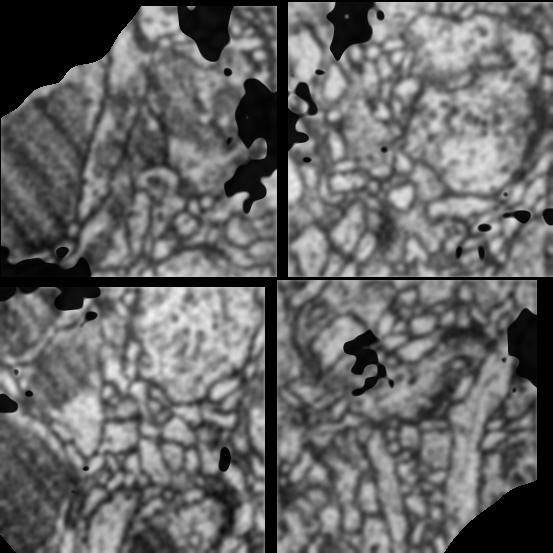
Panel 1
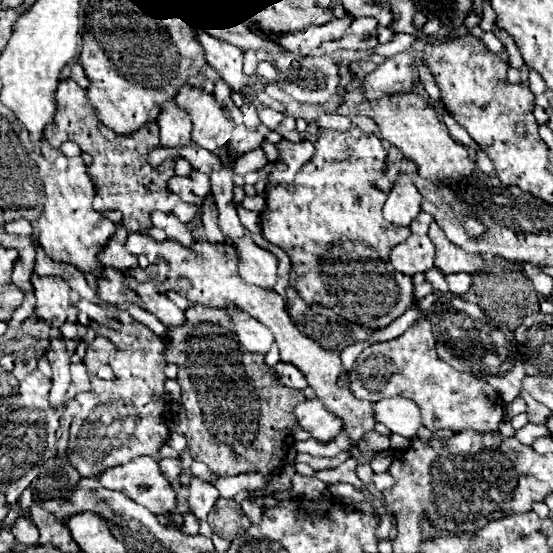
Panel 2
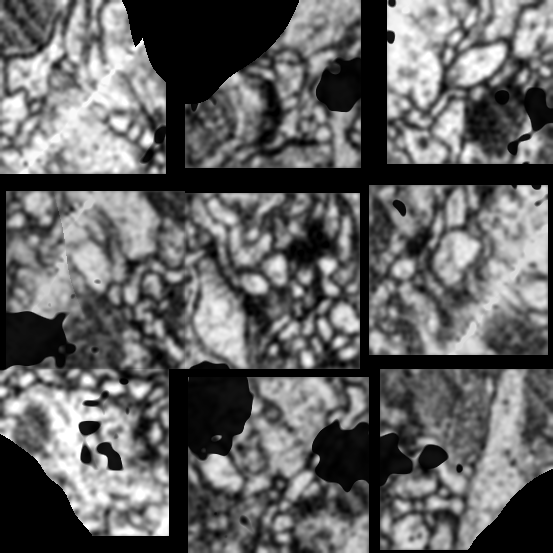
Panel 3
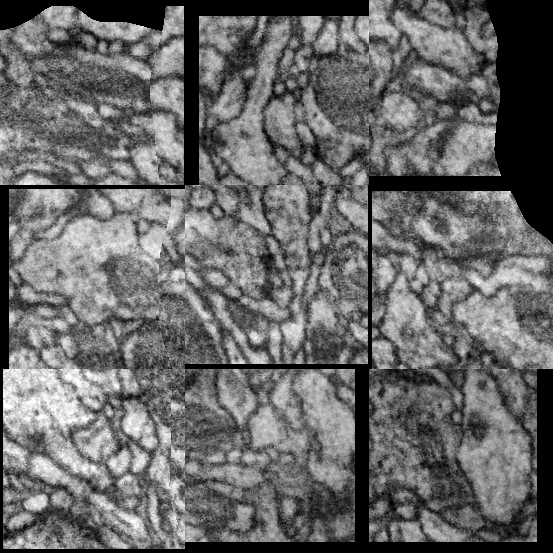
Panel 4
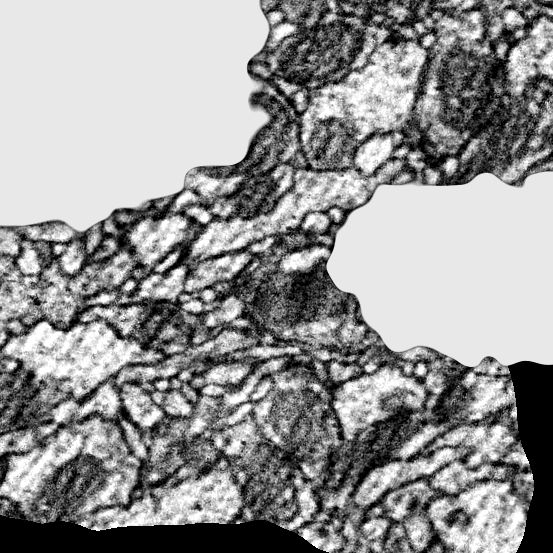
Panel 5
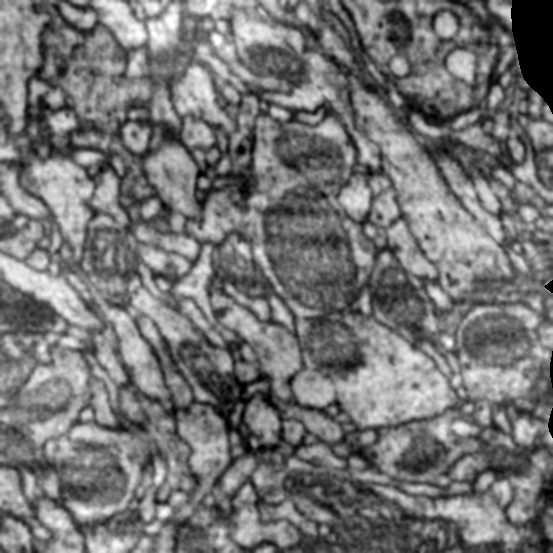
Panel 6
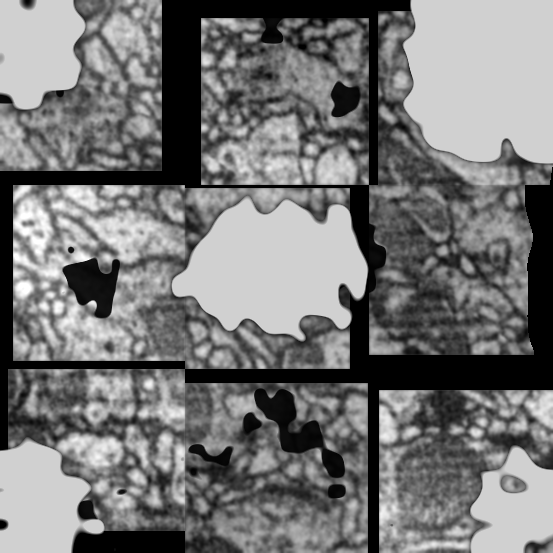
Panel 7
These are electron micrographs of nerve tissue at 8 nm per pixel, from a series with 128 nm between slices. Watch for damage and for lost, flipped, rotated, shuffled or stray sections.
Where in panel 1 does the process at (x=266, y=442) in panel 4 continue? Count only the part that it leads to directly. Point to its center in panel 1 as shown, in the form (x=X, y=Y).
(x=107, y=527)

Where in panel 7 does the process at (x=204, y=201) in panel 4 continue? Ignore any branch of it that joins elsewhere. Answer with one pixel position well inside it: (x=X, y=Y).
(x=223, y=359)

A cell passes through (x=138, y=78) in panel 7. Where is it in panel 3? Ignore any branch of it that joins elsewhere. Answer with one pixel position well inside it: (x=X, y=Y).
(x=14, y=110)

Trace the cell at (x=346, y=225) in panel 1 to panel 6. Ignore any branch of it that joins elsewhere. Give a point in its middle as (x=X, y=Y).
(x=263, y=419)

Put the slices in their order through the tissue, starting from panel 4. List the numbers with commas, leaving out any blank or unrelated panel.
4, 6, 5, 2, 7, 3, 1

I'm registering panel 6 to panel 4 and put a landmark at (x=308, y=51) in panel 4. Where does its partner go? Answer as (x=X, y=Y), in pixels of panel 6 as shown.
(x=132, y=529)

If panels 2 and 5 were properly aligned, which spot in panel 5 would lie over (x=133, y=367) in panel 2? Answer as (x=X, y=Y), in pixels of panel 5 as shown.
(x=244, y=376)

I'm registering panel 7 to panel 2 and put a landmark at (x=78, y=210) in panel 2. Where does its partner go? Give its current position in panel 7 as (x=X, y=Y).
(x=24, y=158)

